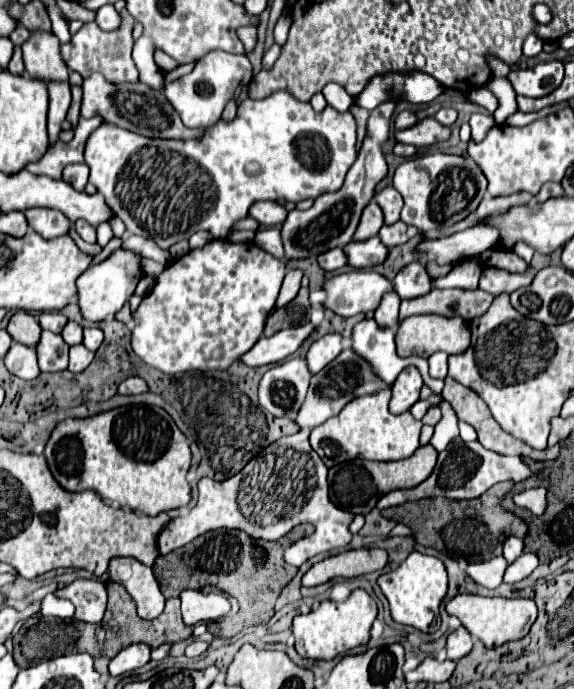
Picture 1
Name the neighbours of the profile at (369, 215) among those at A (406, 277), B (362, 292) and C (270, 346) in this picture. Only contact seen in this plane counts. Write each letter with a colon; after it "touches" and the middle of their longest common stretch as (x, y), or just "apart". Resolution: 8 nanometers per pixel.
A: apart
B: apart
C: apart

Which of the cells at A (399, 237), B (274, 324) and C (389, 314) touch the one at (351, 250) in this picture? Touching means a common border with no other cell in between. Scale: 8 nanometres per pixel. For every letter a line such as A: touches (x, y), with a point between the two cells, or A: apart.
A: touches (382, 242)
B: apart
C: apart

